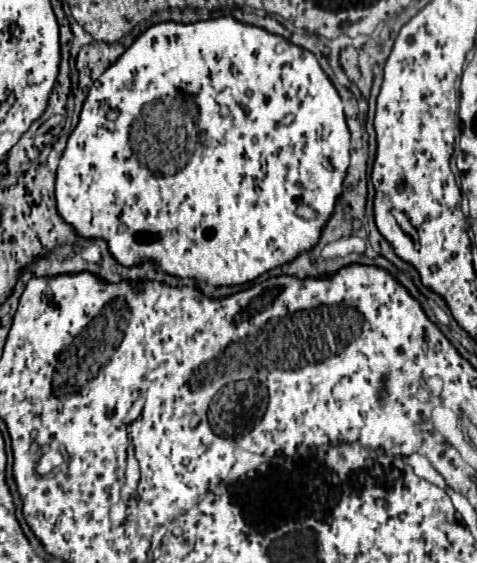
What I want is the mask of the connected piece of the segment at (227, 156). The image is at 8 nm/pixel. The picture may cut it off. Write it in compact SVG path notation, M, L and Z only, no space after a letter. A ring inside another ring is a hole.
M222 16L216 20L206 22L194 22L194 24L180 24L180 22L162 22L152 28L148 28L144 34L136 38L136 42L92 84L86 104L82 106L80 118L76 128L72 130L68 144L64 148L64 154L60 158L58 170L56 170L56 208L58 216L66 220L82 238L102 238L108 242L108 250L112 258L132 268L142 262L154 262L162 274L178 276L178 278L198 278L212 286L238 286L256 280L268 270L274 270L290 260L294 256L300 256L302 252L314 248L320 240L320 234L324 226L328 224L330 216L334 214L334 206L338 196L342 194L342 180L346 178L346 170L350 164L350 130L346 126L344 116L344 104L330 82L330 78L320 68L316 56L290 40L270 34L264 28L244 24L234 20L232 16ZM286 116L292 116L290 124L284 124L282 120ZM138 118L142 126L174 126L174 130L156 132L154 138L154 158L156 160L156 174L152 174L146 166L142 166L132 148L124 148L124 136L128 134L128 146L130 146L130 126ZM324 158L330 162L330 166L324 164ZM304 204L318 212L318 218L314 220L302 220L296 214L296 208Z

